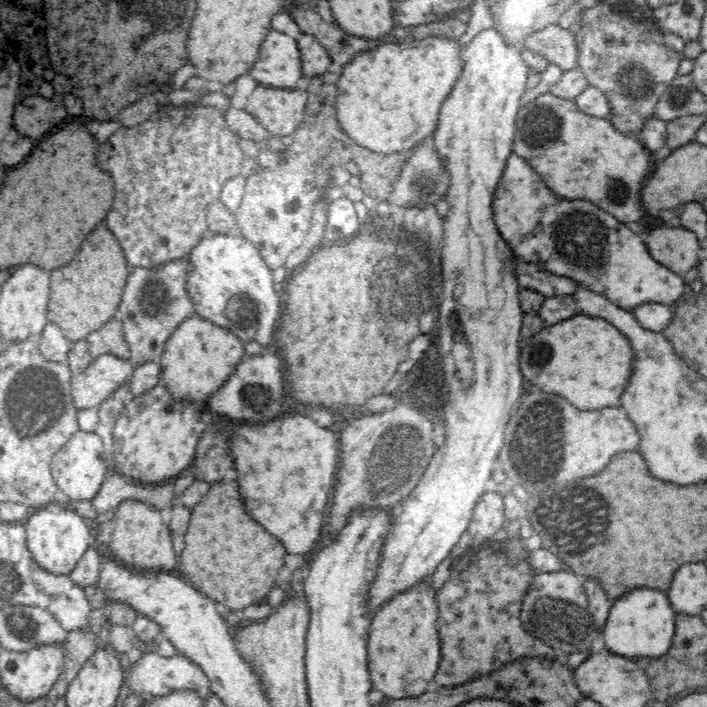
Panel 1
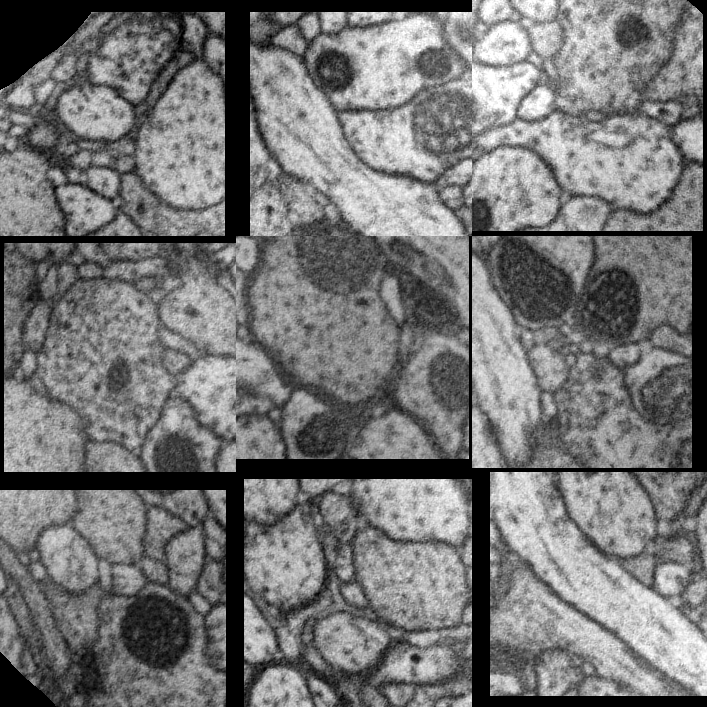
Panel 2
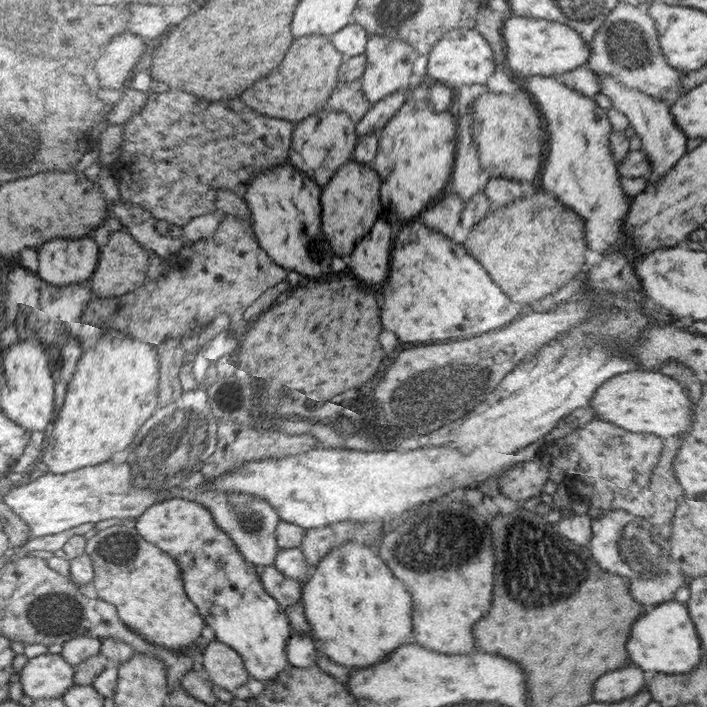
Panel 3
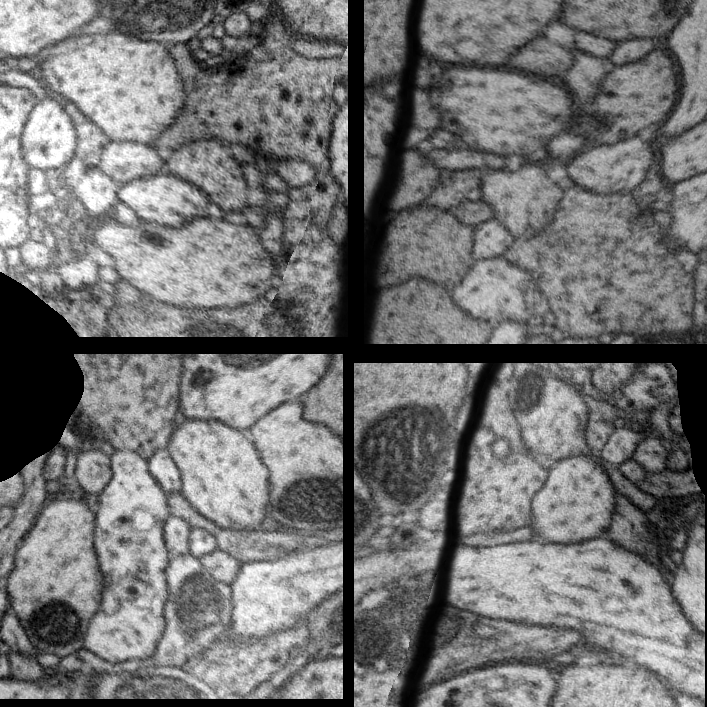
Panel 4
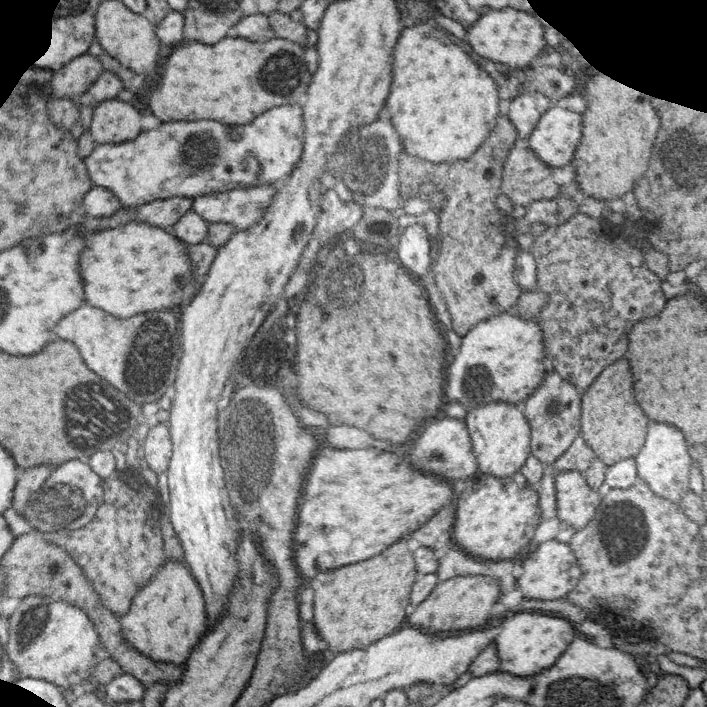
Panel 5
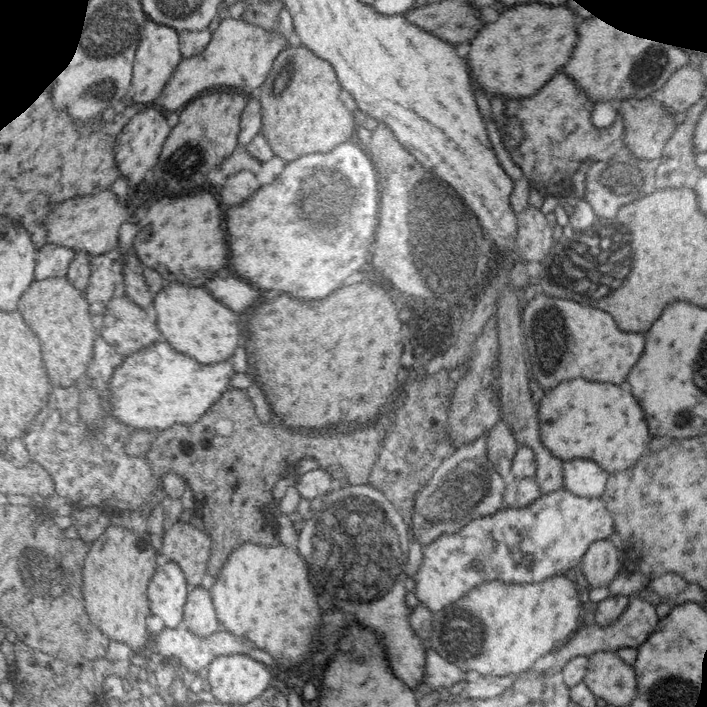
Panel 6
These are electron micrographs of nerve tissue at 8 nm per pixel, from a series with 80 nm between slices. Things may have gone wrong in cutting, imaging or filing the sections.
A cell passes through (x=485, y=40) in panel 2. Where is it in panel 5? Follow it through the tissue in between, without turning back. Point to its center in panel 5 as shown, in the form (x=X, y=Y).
(x=114, y=121)

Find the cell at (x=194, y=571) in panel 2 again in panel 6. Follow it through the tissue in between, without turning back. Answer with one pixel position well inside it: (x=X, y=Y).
(x=91, y=223)

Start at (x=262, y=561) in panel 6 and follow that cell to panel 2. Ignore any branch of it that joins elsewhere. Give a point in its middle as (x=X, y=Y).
(x=189, y=156)

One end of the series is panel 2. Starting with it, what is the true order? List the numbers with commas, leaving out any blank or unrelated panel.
2, 1, 5, 3, 4, 6

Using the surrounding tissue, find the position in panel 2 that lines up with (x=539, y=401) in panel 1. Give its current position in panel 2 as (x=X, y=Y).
(x=502, y=251)

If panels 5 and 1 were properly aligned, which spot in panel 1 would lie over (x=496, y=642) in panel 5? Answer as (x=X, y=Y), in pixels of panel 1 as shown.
(x=82, y=555)

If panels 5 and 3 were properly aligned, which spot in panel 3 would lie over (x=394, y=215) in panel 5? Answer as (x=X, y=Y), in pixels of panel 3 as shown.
(x=212, y=387)

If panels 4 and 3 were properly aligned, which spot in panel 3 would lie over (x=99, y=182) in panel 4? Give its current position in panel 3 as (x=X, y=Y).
(x=31, y=292)

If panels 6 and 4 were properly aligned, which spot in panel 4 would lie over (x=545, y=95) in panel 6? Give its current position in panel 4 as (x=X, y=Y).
(x=533, y=488)

